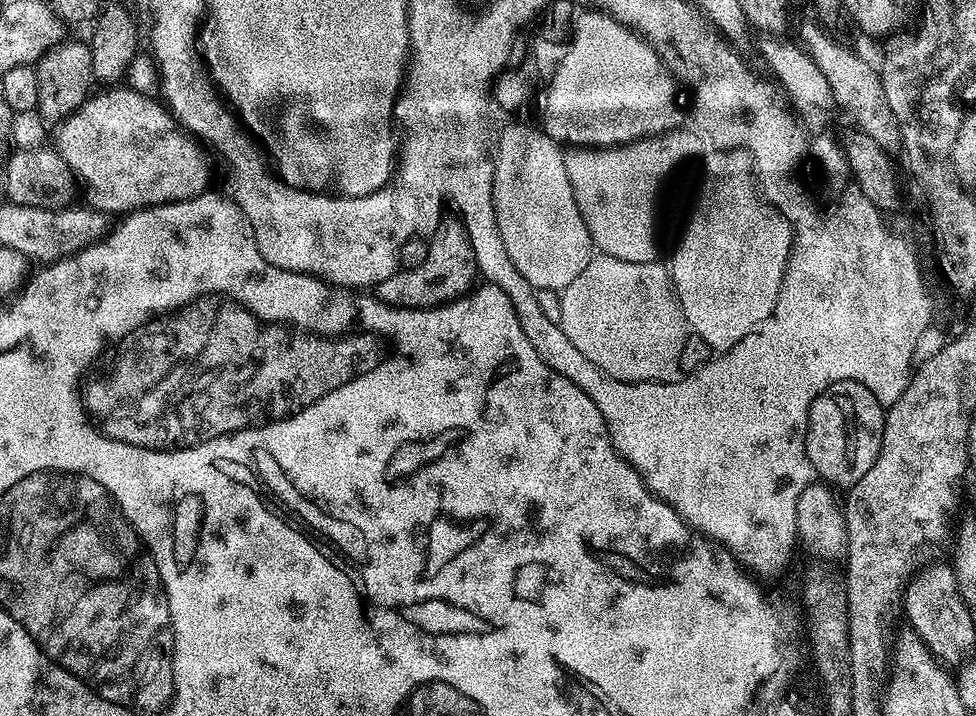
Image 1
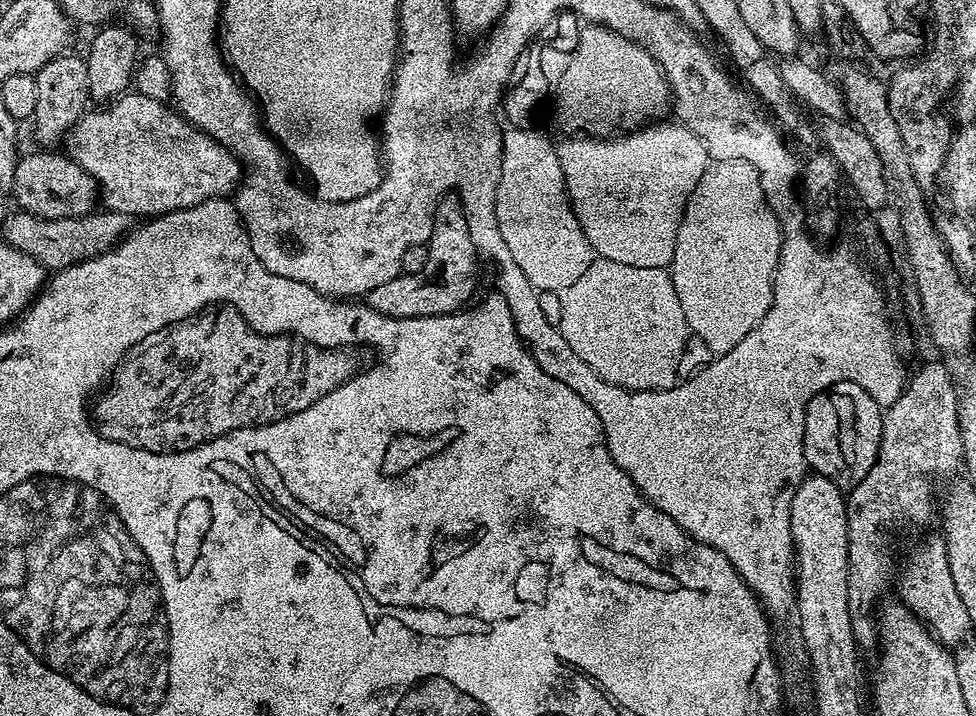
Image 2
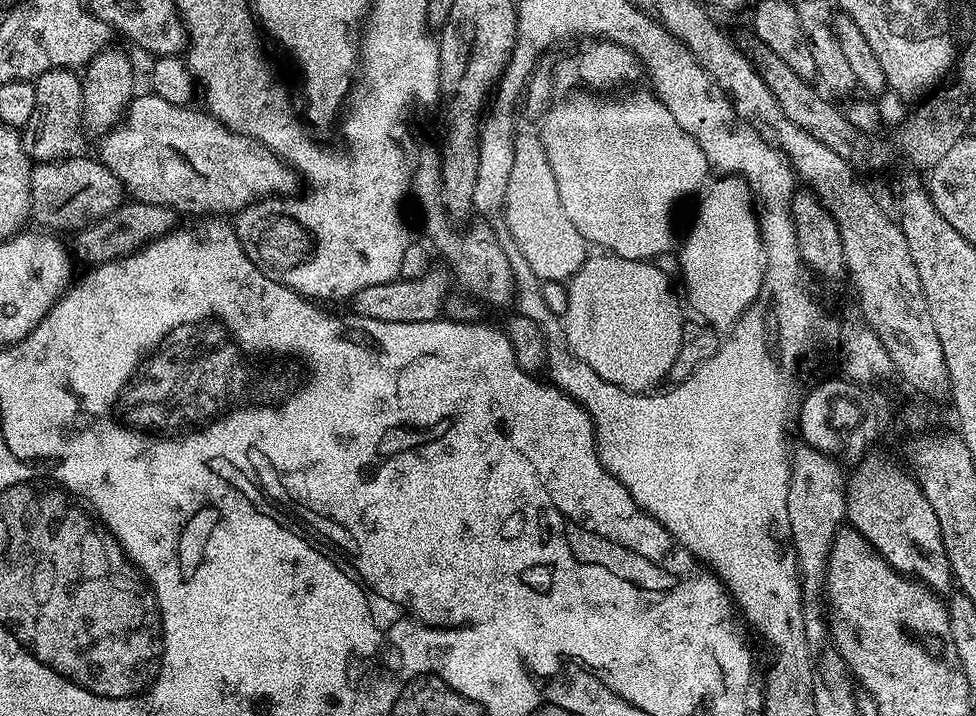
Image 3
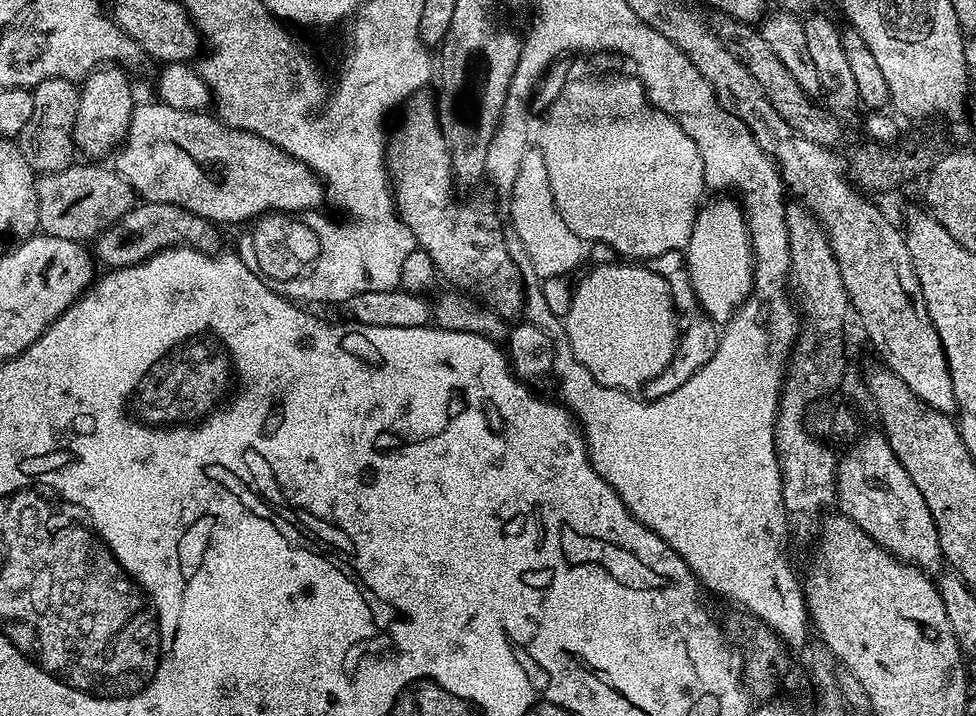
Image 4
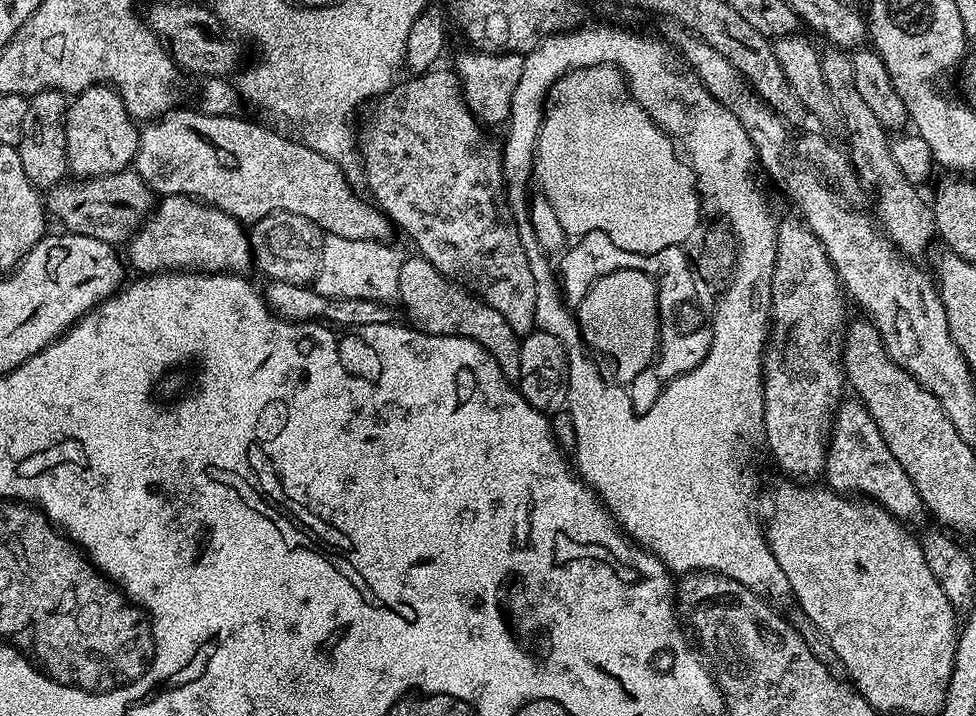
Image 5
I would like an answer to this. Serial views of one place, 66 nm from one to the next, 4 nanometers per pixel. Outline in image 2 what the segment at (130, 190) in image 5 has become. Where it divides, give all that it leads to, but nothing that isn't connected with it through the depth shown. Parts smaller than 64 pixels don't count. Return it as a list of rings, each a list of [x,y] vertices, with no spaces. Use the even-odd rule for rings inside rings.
[[[36,150],[29,156],[21,155],[16,162],[14,178],[10,185],[12,196],[16,199],[15,207],[22,212],[29,212],[38,218],[70,218],[87,216],[98,204],[98,185],[86,170],[76,165],[67,154],[59,156],[56,150]]]

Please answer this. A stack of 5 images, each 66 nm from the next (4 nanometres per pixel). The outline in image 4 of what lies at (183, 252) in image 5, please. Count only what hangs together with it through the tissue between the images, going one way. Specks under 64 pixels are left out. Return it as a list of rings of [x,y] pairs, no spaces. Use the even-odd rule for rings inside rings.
[[[140,202],[96,237],[94,256],[99,263],[101,260],[105,264],[105,269],[125,268],[149,260],[151,256],[167,248],[187,246],[201,250],[211,249],[211,244],[216,240],[215,231],[217,229],[209,221],[177,204]]]

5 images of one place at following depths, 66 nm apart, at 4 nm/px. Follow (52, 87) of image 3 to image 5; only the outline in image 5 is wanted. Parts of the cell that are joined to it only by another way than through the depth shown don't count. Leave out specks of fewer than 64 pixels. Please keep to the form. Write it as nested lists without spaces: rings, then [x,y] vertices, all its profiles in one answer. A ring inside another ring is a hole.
[[[53,88],[35,92],[33,96],[28,97],[28,109],[26,110],[26,118],[22,121],[22,138],[18,147],[22,158],[22,167],[26,170],[26,178],[30,178],[30,182],[35,188],[41,190],[55,188],[69,175],[68,155],[66,154],[66,126],[64,125],[69,103],[69,97],[65,93]]]

